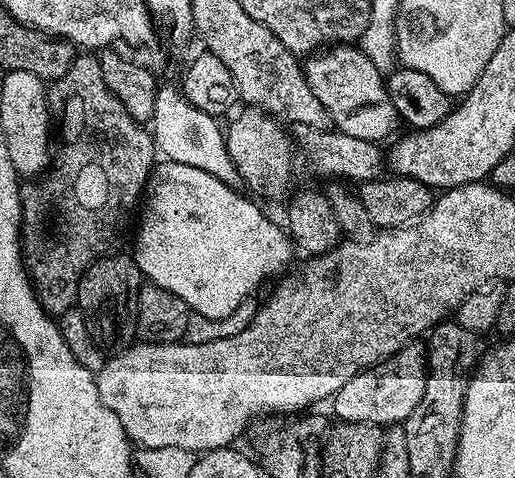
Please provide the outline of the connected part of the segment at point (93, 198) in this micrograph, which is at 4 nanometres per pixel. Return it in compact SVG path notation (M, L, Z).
M82 53L75 58L73 65L68 69L68 73L61 79L61 87L66 100L62 103L62 139L66 144L62 147L62 152L55 154L52 159L52 166L41 177L31 178L29 181L23 182L20 187L20 196L22 199L22 234L20 242L22 244L22 258L24 266L34 284L34 291L38 295L46 314L51 317L60 317L70 307L75 306L78 298L78 283L82 279L82 275L90 268L90 264L102 258L111 250L110 247L118 239L118 234L126 227L126 218L130 215L130 210L134 205L139 204L140 198L143 196L144 190L148 185L150 172L156 166L156 148L151 132L145 126L139 125L138 122L128 113L128 109L124 109L124 105L120 105L120 101L116 101L116 97L112 93L112 89L108 89L108 85L104 85L104 73L102 72L102 60L97 54Z

